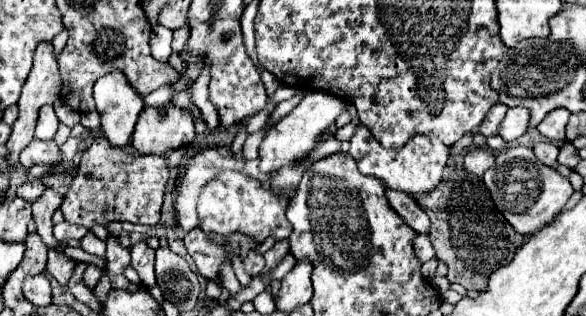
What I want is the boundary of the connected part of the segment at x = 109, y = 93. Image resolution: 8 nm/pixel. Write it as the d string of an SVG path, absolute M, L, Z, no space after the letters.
M109 72L95 82L95 104L101 114L101 130L105 128L111 146L127 146L143 110L143 98L127 88L121 72Z

